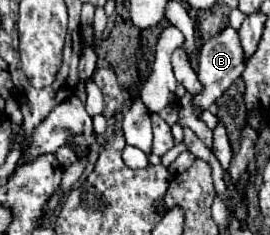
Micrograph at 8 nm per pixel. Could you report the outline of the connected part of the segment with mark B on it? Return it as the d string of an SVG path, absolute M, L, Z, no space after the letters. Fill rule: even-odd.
M230 26L224 28L218 36L210 38L202 50L200 50L200 56L198 56L198 80L202 82L204 86L204 92L200 96L194 96L192 98L192 108L196 114L200 114L204 108L208 108L212 102L216 102L232 84L234 80L242 74L246 62L244 62L244 56L242 56L242 50L240 50L240 40L238 40L238 32L232 30Z

